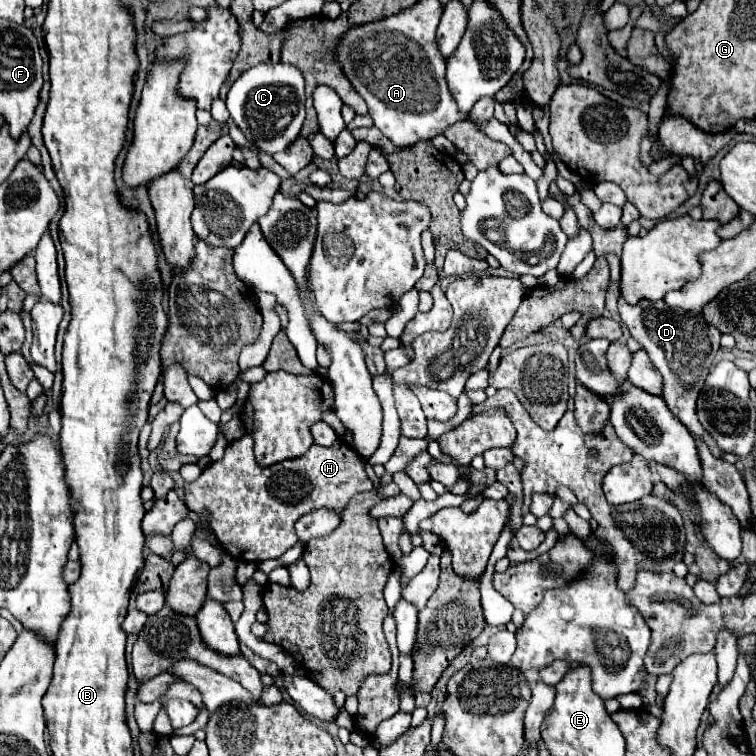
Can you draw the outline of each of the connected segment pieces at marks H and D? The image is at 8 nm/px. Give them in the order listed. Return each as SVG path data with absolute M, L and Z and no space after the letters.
M249 434L227 444L225 456L213 464L209 464L203 474L193 482L185 484L187 506L193 508L193 494L197 494L197 502L211 512L211 528L227 554L239 562L263 562L269 558L279 558L295 544L293 524L307 512L319 508L333 508L333 512L343 514L343 508L349 504L351 496L359 492L367 492L373 488L373 482L367 478L365 460L343 440L335 440L333 446L313 444L303 456L293 460L283 460L269 468L261 468L253 458L253 440Z
M623 298L617 302L619 316L623 326L631 332L631 336L641 344L641 348L649 354L653 366L663 376L663 400L667 402L667 408L695 434L701 436L713 456L721 458L721 450L715 446L711 436L703 430L703 426L697 420L695 414L695 400L699 396L699 390L703 388L703 382L713 366L715 354L719 350L719 338L721 332L707 324L699 312L677 312L675 308L669 308L663 300L651 302L651 300L639 300L639 304L631 306Z

